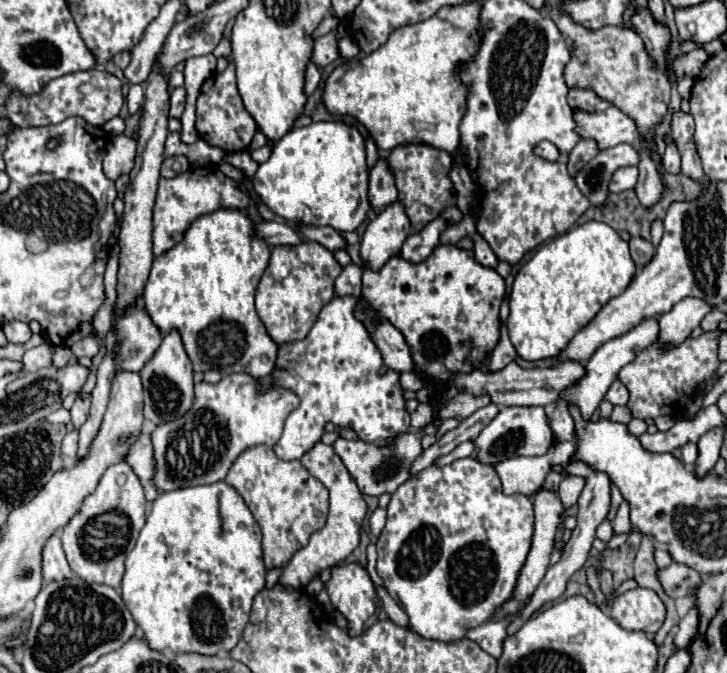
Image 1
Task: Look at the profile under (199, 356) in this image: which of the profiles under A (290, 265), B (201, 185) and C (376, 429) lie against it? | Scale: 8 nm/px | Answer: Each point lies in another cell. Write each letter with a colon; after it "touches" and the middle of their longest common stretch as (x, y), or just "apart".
A: touches (258, 284)
B: touches (194, 220)
C: touches (273, 364)

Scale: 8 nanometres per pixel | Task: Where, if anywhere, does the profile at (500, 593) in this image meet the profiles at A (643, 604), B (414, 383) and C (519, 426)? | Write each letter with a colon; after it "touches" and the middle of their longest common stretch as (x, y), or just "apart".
A: apart
B: apart
C: touches (482, 463)

